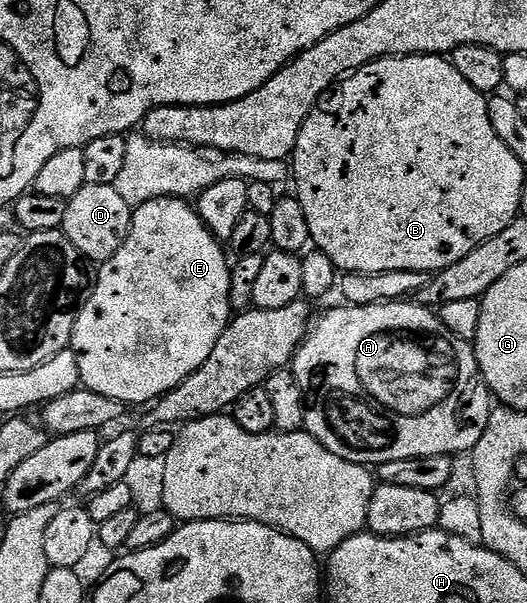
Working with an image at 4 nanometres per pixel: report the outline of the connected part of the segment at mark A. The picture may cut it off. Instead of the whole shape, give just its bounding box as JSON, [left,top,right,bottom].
[292,300,492,468]

